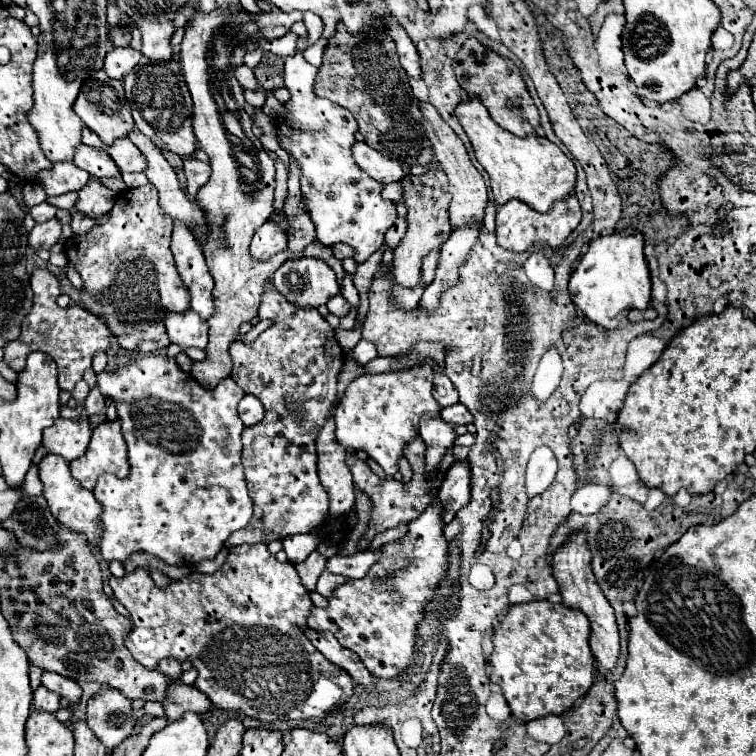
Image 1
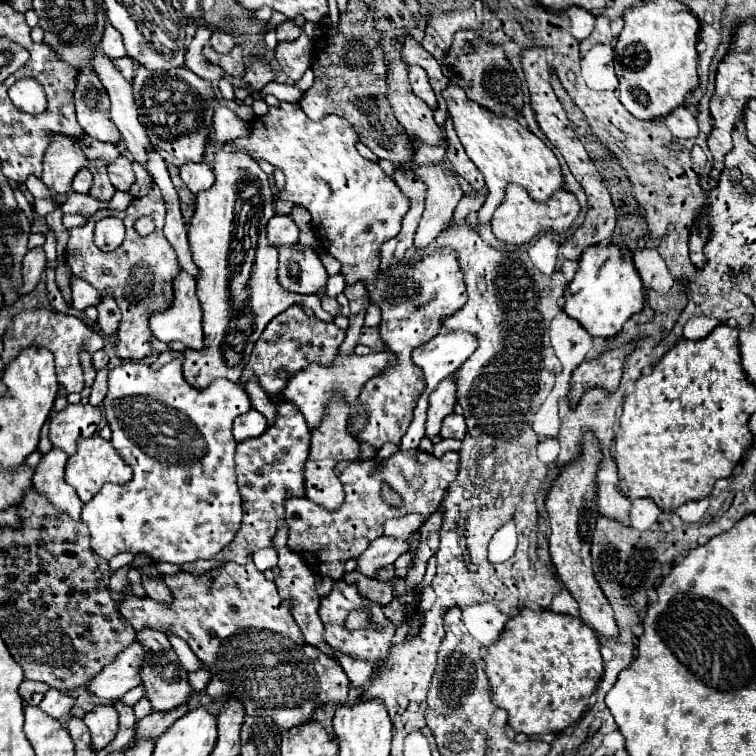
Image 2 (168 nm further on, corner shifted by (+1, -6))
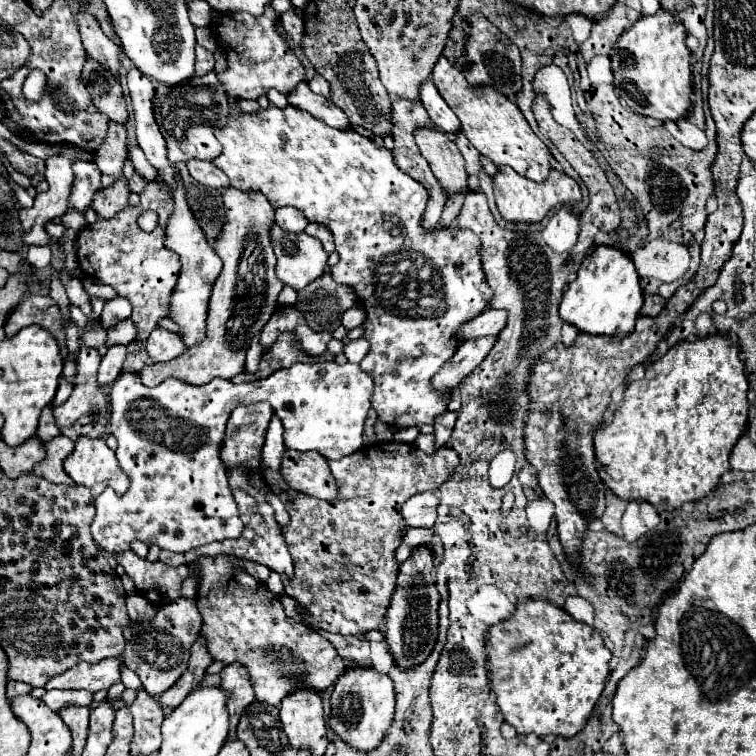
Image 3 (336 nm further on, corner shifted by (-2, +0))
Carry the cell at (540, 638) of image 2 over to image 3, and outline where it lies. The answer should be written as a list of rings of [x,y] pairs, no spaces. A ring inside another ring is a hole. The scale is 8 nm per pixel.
[[[527,599],[527,601],[519,601],[519,603],[517,603],[517,609],[511,613],[509,619],[499,621],[497,625],[489,627],[489,641],[487,641],[487,643],[493,647],[493,653],[489,655],[489,663],[491,663],[489,685],[491,685],[491,691],[495,693],[495,703],[497,703],[497,707],[501,709],[503,719],[505,719],[509,725],[513,725],[515,731],[519,731],[519,735],[535,733],[537,737],[545,737],[545,735],[573,737],[573,735],[577,735],[577,733],[585,727],[585,723],[587,723],[587,719],[589,719],[589,715],[591,715],[591,711],[593,711],[593,707],[595,707],[599,695],[601,695],[603,689],[605,689],[607,677],[609,677],[611,651],[605,647],[605,641],[603,641],[603,637],[599,635],[599,631],[595,631],[593,627],[589,627],[589,625],[585,625],[585,623],[573,619],[565,609],[553,605],[553,603],[545,601],[545,599]]]

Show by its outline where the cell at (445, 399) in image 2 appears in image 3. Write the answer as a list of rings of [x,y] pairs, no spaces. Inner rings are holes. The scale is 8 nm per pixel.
[[[497,335],[465,341],[457,349],[457,353],[437,371],[431,385],[435,389],[457,389],[457,385],[469,375],[469,371],[473,371],[487,357],[495,341],[497,341]]]

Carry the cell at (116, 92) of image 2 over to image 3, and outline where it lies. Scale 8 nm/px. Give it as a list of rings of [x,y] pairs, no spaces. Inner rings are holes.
[[[79,9],[75,17],[87,55],[101,61],[119,79],[119,47],[101,31],[97,19],[91,13]]]

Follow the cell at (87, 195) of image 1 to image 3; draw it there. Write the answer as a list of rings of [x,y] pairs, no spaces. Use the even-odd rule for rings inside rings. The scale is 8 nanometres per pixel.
[[[109,123],[109,139],[105,139],[105,145],[97,149],[95,163],[101,169],[103,175],[121,177],[123,163],[127,159],[127,131],[121,123]]]

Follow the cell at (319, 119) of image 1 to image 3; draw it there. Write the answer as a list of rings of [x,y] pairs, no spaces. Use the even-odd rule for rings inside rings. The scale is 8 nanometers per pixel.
[[[269,105],[257,113],[229,117],[227,125],[217,131],[217,139],[223,145],[223,155],[213,163],[231,179],[235,189],[243,193],[259,191],[275,209],[291,205],[303,211],[307,221],[331,229],[339,253],[339,263],[331,269],[331,275],[337,283],[353,287],[367,311],[363,337],[369,341],[369,351],[359,365],[375,383],[371,405],[379,419],[395,427],[433,423],[437,415],[447,411],[453,391],[433,389],[431,377],[457,351],[459,327],[483,313],[493,299],[481,267],[479,237],[469,229],[423,229],[429,191],[395,165],[389,149],[375,145],[353,129],[333,129],[297,107],[279,109]]]

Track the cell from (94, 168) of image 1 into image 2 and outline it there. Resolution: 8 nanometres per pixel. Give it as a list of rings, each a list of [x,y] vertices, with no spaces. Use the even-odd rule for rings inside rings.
[[[82,167],[82,169],[76,173],[76,177],[74,177],[72,189],[74,189],[76,193],[88,193],[92,181],[94,181],[94,175],[90,173],[90,169],[88,169],[88,167]]]

